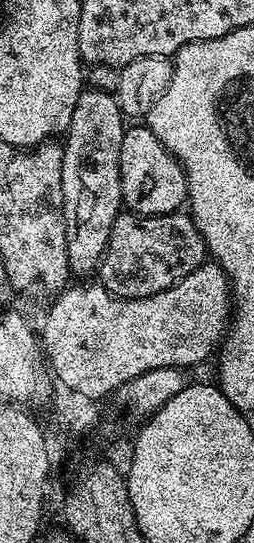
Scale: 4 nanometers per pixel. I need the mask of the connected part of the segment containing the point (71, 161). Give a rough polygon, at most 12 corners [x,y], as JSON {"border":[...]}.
{"border":[[80,90],[62,144],[68,268],[100,268],[122,212],[126,118]]}

